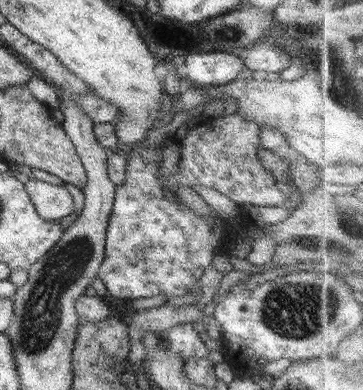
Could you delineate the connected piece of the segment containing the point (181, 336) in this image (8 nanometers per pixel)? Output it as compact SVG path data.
M179 324L172 327L164 334L164 341L171 349L179 352L185 361L190 357L208 355L209 352L192 324Z

